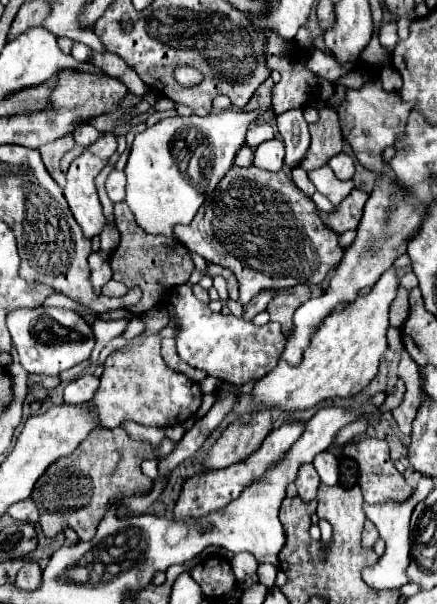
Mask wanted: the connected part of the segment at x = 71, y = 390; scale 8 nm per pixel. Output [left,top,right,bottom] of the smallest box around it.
[65,374,99,404]

